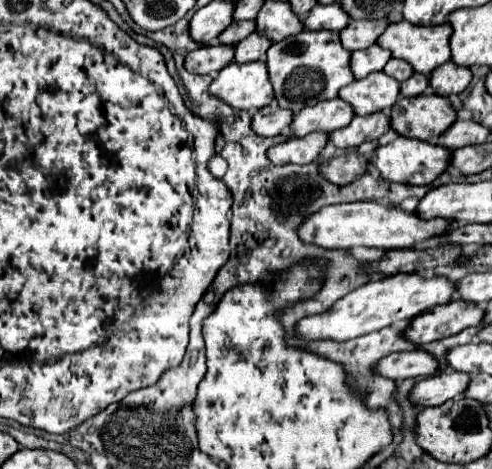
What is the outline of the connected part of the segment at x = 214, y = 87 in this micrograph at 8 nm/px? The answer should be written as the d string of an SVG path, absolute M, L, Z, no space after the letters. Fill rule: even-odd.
M263 61L243 63L243 65L229 63L227 67L223 67L219 71L219 75L209 85L209 95L221 99L223 103L227 103L229 107L233 107L237 111L241 111L241 109L251 111L251 109L261 109L273 101L273 87L271 87L269 73L267 73L267 67L263 65Z

